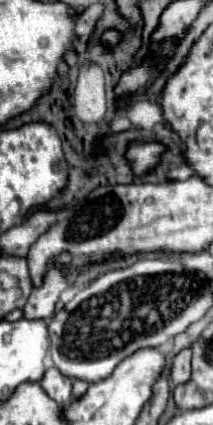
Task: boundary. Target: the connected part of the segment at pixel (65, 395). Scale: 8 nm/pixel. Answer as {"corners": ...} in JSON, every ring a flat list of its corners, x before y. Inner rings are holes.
{"corners":[[56,367,44,373,40,385,46,391,46,395,54,399,58,405,66,405,72,399,72,379,62,375]]}

